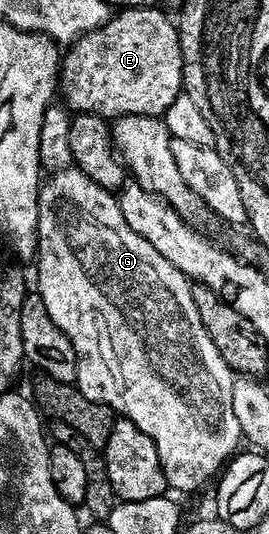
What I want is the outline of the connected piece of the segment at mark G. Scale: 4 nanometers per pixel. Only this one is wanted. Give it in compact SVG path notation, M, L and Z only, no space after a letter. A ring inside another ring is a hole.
M75 168L55 171L43 179L35 262L35 293L42 296L50 320L66 334L76 353L75 385L88 388L92 374L112 377L104 386L103 401L154 440L162 472L173 491L196 490L207 478L214 478L242 446L232 399L234 373L202 326L189 279L126 224L113 191L94 184L90 176Z

